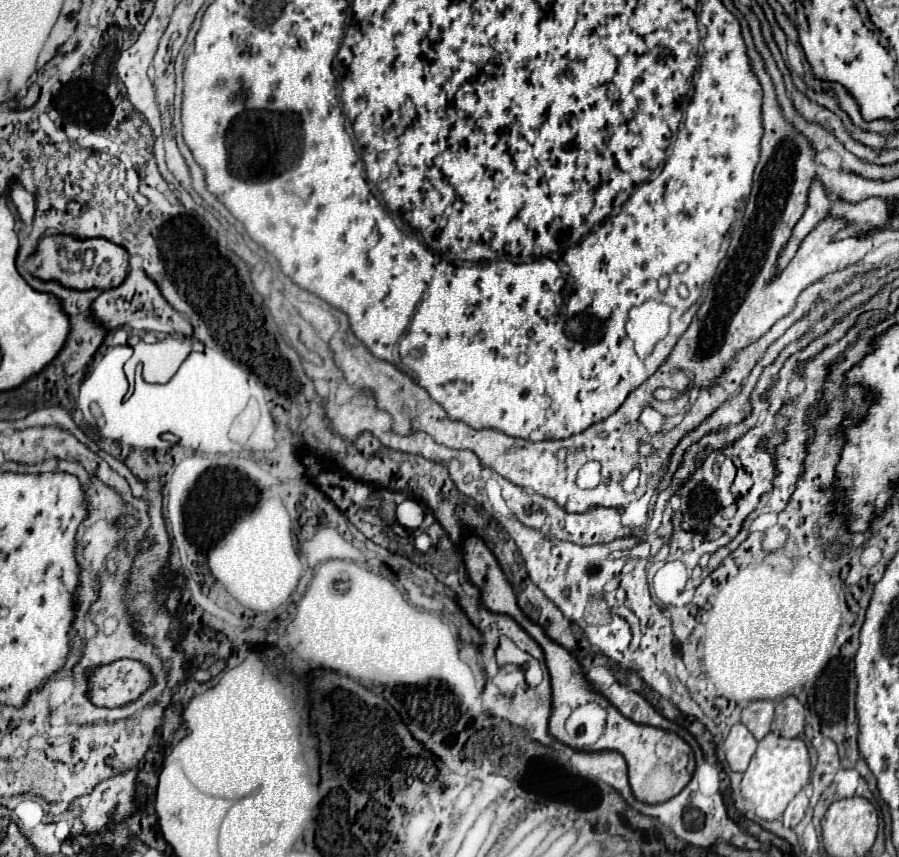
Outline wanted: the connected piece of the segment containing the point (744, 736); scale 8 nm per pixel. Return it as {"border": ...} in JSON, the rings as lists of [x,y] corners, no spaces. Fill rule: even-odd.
{"border":[[[743,723],[733,725],[733,729],[729,731],[725,743],[725,755],[727,755],[727,763],[733,771],[743,773],[755,753],[757,747],[757,739],[749,733],[749,729]]]}

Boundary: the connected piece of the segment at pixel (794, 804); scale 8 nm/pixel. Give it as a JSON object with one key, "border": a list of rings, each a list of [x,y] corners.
{"border":[[[801,791],[801,793],[791,801],[791,805],[787,807],[787,811],[783,813],[783,825],[785,825],[785,827],[795,827],[795,825],[803,819],[807,805],[809,805],[809,799],[807,799],[807,795]]]}

